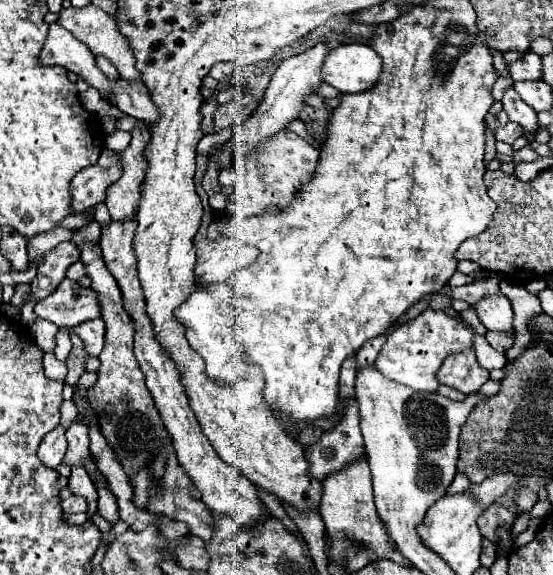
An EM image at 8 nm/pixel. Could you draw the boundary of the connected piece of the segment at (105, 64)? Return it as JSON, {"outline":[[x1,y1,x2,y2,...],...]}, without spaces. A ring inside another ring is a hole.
{"outline":[[96,56,96,65,97,67,103,71,103,73,111,80,115,80,119,77,119,74,115,68,115,66,103,56]]}

